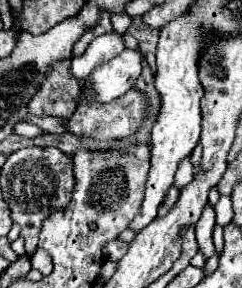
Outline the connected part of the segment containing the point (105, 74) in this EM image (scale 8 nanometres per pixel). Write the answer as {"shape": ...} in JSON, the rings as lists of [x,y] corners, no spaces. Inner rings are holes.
{"shape":[[[124,49],[122,55],[112,59],[112,63],[104,63],[102,67],[98,67],[96,75],[88,79],[96,89],[96,99],[106,103],[130,91],[138,75],[142,73],[144,59],[146,57],[142,55],[142,51]]]}

